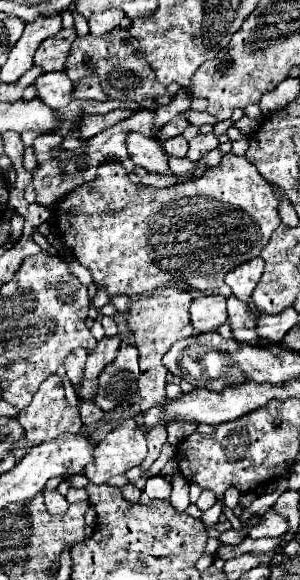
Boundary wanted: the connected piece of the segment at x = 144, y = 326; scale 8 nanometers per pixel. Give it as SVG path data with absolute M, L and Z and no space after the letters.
M164 286L164 288L158 288L156 292L152 292L150 296L138 296L130 302L126 322L128 322L128 328L134 336L134 346L140 350L138 396L140 396L140 410L142 412L148 412L154 404L166 402L164 386L166 386L166 372L168 370L162 364L162 356L168 352L168 348L174 342L192 335L194 329L188 309L190 302L192 302L192 294L188 288L182 288L182 286Z

